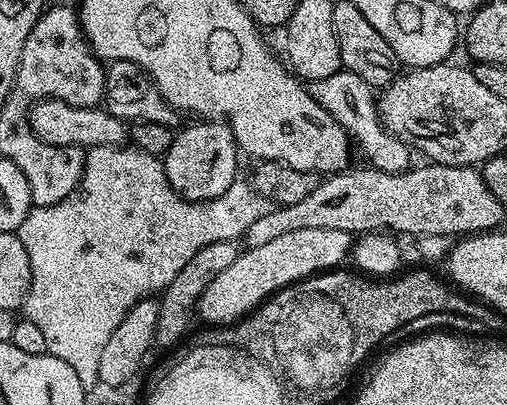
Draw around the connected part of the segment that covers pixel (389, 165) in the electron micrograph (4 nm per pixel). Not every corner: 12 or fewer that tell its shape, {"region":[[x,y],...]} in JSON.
{"region":[[345,68],[307,90],[373,169],[398,174],[410,148],[383,128],[375,89]]}

